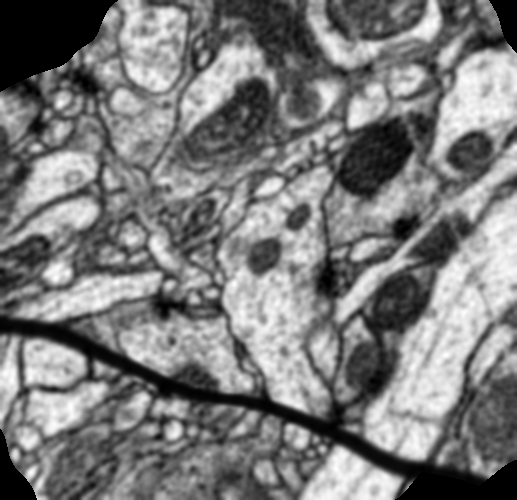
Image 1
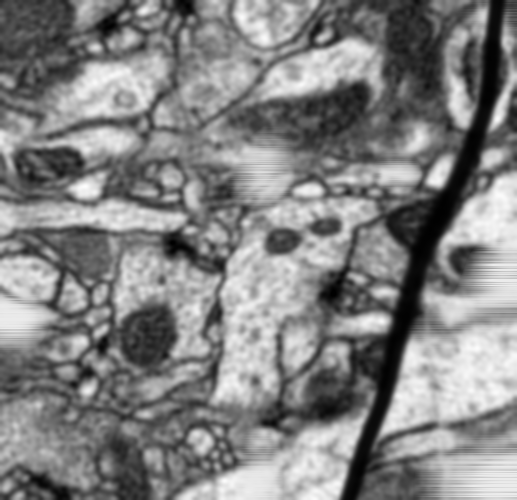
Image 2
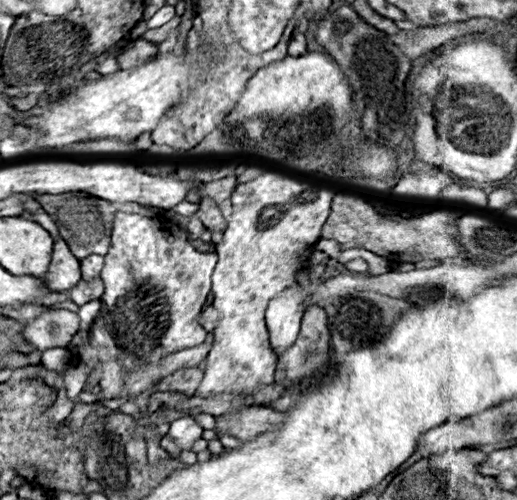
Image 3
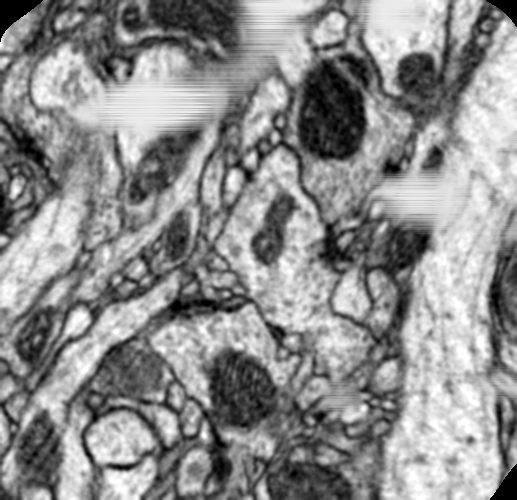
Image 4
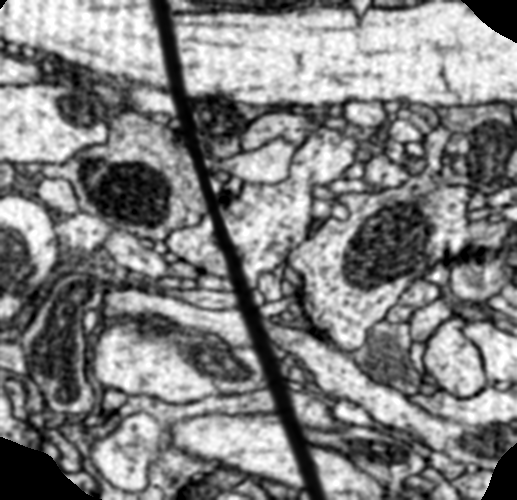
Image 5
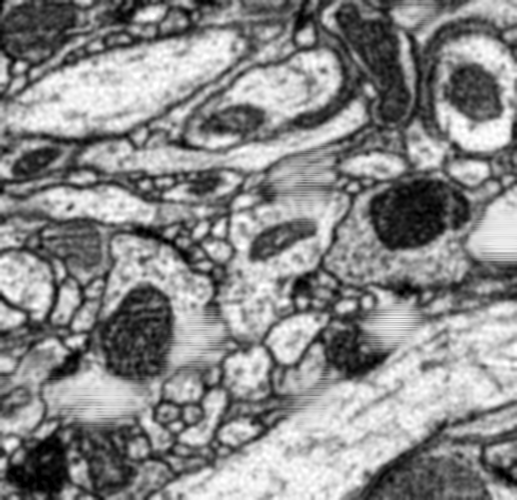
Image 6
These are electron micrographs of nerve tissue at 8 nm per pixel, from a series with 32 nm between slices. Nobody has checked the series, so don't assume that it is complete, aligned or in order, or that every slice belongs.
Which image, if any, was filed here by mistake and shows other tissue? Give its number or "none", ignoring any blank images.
none

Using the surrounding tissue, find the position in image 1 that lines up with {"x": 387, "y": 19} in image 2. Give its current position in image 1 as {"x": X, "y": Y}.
{"x": 246, "y": 21}

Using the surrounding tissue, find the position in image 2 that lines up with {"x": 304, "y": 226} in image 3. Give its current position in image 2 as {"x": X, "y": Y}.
{"x": 325, "y": 254}

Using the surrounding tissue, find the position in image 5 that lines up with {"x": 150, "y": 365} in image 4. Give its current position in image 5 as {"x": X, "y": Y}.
{"x": 377, "y": 343}

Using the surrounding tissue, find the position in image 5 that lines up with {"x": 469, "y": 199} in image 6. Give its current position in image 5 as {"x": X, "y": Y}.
{"x": 76, "y": 172}

